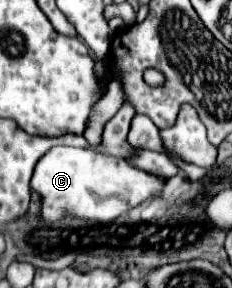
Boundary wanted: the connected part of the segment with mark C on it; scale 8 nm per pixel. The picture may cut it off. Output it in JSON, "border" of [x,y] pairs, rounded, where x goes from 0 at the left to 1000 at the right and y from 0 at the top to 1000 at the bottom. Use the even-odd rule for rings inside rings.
{"border":[[[237,507],[159,563],[134,618],[134,653],[185,694],[177,757],[203,778],[263,771],[280,750],[358,771],[461,778],[547,743],[565,722],[668,694],[703,667],[711,632],[720,618],[703,611],[642,604],[556,569],[539,549],[444,535],[392,507],[384,514]]]}

